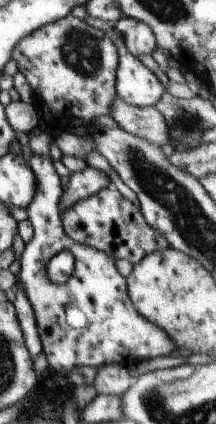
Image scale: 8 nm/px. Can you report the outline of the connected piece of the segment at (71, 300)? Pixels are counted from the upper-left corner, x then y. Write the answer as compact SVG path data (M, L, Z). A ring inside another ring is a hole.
M32 156L29 166L33 176L37 179L37 193L33 194L31 204L26 207L28 219L32 222L33 238L25 243L25 250L21 254L21 268L19 284L33 308L37 332L42 342L42 352L47 358L50 368L55 372L68 376L68 373L78 367L91 367L98 369L107 364L123 365L126 369L132 367L140 360L151 360L171 354L176 349L171 336L165 334L161 328L147 322L133 306L128 293L127 280L117 270L116 259L111 258L101 250L95 250L85 244L77 244L75 240L65 234L62 228L62 218L59 202L61 202L61 169L50 156ZM69 250L75 256L75 270L65 284L55 284L47 276L47 259Z

